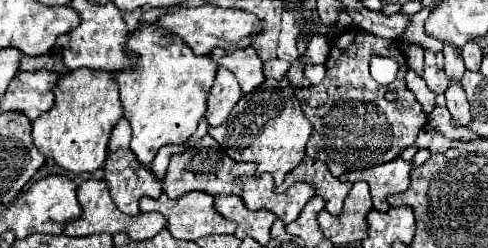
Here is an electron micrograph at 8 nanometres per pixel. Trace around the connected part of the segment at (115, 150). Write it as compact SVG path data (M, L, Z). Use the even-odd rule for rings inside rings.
M121 117L119 123L115 125L115 129L111 131L111 139L109 139L109 147L107 147L107 161L103 167L103 171L105 171L103 179L109 183L115 205L127 215L139 215L139 199L143 195L157 199L163 193L163 181L149 167L143 167L135 155L131 155L129 139L131 139L131 125L127 125L127 119Z

